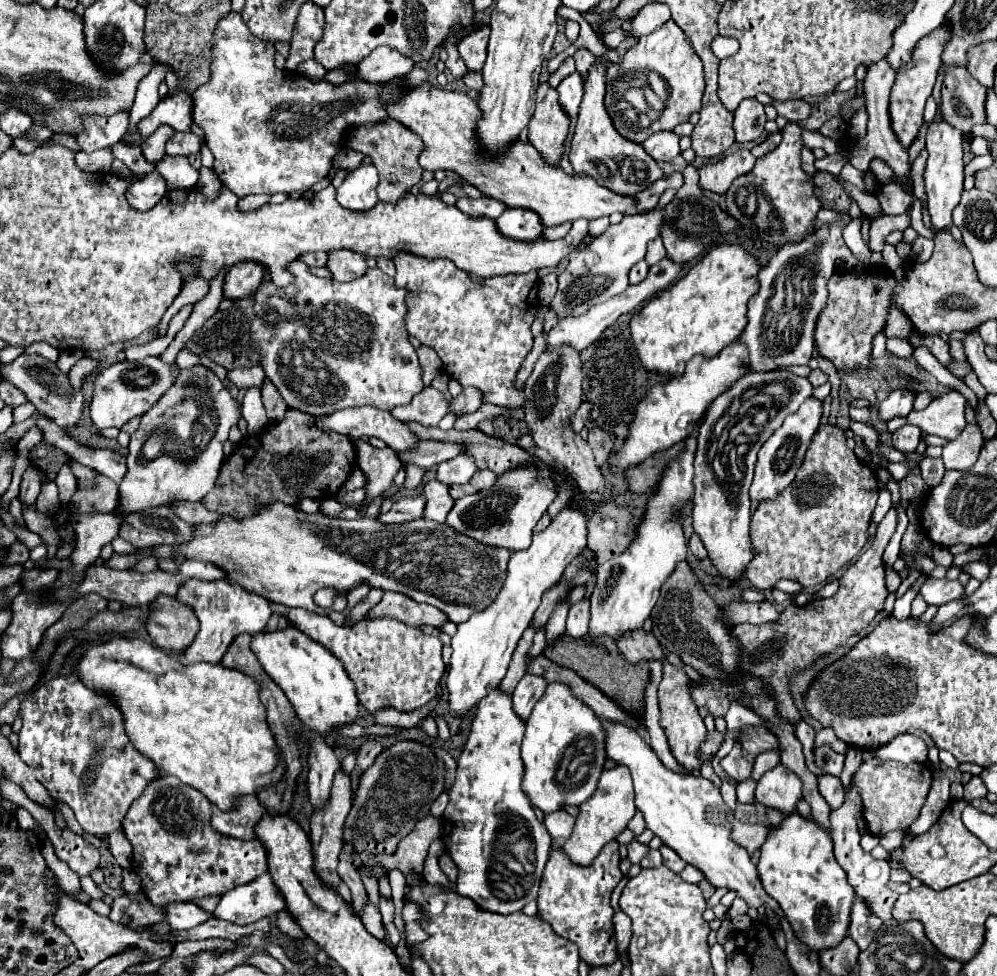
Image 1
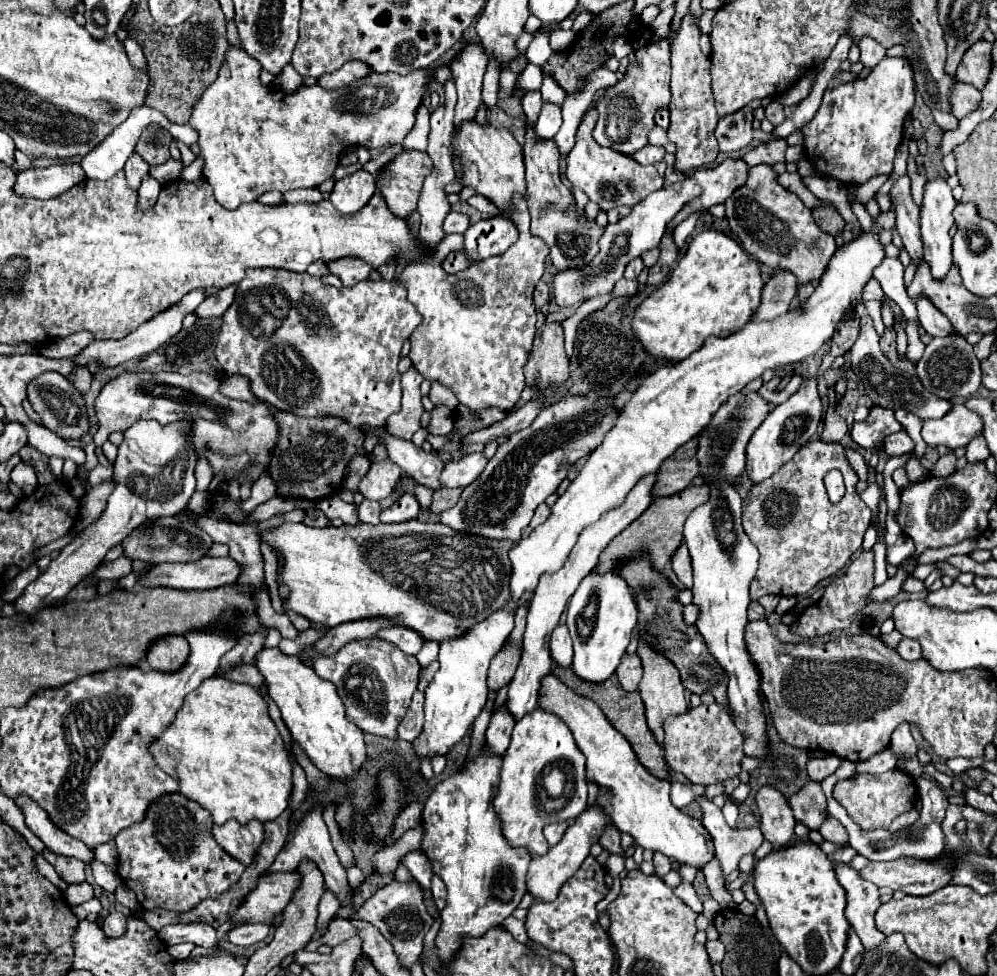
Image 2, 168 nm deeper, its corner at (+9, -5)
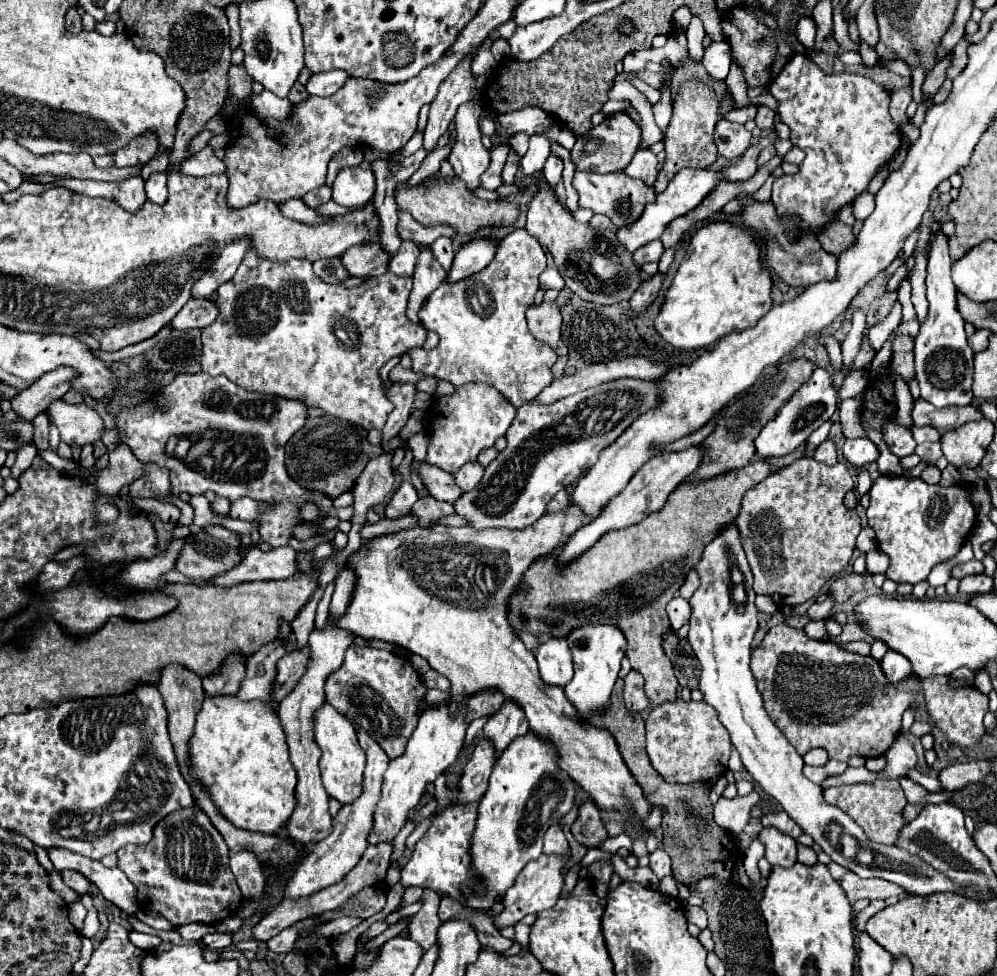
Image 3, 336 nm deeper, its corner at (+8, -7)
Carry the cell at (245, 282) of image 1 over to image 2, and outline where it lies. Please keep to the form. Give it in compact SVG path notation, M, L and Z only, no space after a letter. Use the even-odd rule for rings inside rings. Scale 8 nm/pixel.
M227 286L227 288L219 290L217 296L209 296L205 302L201 302L201 306L193 314L199 318L221 316L227 310L227 306L231 306L233 298L235 298L235 286Z

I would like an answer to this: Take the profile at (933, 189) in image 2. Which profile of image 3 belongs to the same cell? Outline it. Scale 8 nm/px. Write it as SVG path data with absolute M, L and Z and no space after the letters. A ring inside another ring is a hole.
M942 230L930 234L928 242L928 302L930 312L928 320L920 326L920 334L914 338L914 356L916 356L916 380L920 382L922 398L934 404L936 408L944 406L968 406L974 400L972 382L974 382L974 352L966 342L964 320L956 310L956 286L950 276L952 258L948 254L948 236Z

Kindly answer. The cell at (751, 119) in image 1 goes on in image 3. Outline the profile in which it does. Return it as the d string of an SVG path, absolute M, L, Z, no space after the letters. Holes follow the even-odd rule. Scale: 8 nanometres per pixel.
M720 120L714 130L714 142L718 146L718 154L724 158L738 158L746 152L750 146L752 134L736 122L730 120Z

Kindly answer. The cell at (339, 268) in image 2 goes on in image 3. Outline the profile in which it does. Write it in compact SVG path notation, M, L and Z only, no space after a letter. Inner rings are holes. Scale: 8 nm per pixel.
M380 242L366 244L364 248L350 248L342 256L342 266L348 270L350 276L356 278L370 278L382 276L388 270L390 256L382 250Z

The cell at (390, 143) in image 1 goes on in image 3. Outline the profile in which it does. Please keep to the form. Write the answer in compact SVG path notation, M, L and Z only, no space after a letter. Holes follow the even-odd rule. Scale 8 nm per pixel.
M440 174L436 178L436 182L430 184L430 188L424 184L416 184L416 186L410 186L408 182L400 182L396 186L396 204L402 212L408 212L412 214L412 218L424 226L428 224L438 224L438 222L448 222L452 224L458 234L468 234L468 232L474 232L478 228L484 228L484 226L510 226L516 222L518 218L518 208L516 204L510 204L510 202L484 202L484 200L478 200L474 198L466 184L462 180L458 180L456 176L452 176L450 182L442 180Z

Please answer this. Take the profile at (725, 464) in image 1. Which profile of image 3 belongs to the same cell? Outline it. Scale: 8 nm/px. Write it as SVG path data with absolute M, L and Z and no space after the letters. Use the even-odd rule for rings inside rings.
M726 524L712 542L708 542L704 546L704 552L702 552L702 558L700 562L696 564L696 572L700 576L700 588L694 592L694 596L690 598L690 606L692 606L692 616L690 616L690 632L688 632L688 640L702 664L702 674L700 674L700 690L704 694L704 702L708 702L710 706L714 706L718 710L718 716L720 716L720 722L728 728L730 732L730 738L732 738L732 744L734 748L738 750L740 758L742 758L742 764L744 768L750 772L750 776L754 778L754 782L760 784L760 788L770 796L774 798L778 804L782 804L782 808L788 812L790 818L794 818L802 830L806 834L810 834L814 838L814 842L818 842L822 846L822 850L834 860L838 862L840 866L846 866L850 868L852 872L856 872L860 878L870 878L870 876L878 876L878 878L884 878L884 880L890 880L890 882L896 882L900 884L906 892L910 894L918 894L918 896L926 896L926 894L936 894L936 892L956 892L956 894L964 894L964 896L970 896L970 898L980 898L972 892L968 892L966 888L956 888L944 874L940 872L934 872L934 868L928 868L928 864L924 864L922 860L916 860L916 856L908 854L908 852L900 852L900 848L896 846L886 846L886 844L878 844L878 842L872 842L864 836L864 832L858 828L858 824L848 816L844 814L840 808L828 804L822 796L822 786L818 784L812 784L808 782L808 778L802 774L802 768L804 768L804 762L802 762L802 756L792 748L792 744L784 738L784 734L778 732L776 724L768 718L766 714L766 708L762 704L762 696L756 688L756 678L750 670L750 646L752 646L752 638L754 638L754 632L758 628L758 618L756 618L756 606L754 606L754 590L752 590L752 572L750 572L750 566L748 566L748 560L746 560L746 554L744 554L744 548L742 548L742 542L740 542L740 532L736 528L736 524ZM732 564L738 564L740 566L740 572L744 574L744 586L746 586L746 600L744 604L734 604L732 598L730 598L730 568ZM840 834L850 834L858 840L860 846L868 846L872 852L878 852L884 856L884 862L888 864L888 868L884 866L862 866L858 864L856 860L852 858L846 858L842 854L842 846L840 846L840 840L838 836Z

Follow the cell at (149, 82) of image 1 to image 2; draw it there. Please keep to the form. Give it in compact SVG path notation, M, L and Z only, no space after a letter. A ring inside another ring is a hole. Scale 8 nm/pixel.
M145 106L133 108L131 114L129 114L129 118L127 118L123 124L119 124L99 146L95 146L95 148L81 160L81 168L83 168L85 176L87 176L89 180L107 180L107 178L113 178L113 176L125 166L127 158L133 154L133 148L135 148L135 144L137 144L141 132L143 132L143 126L149 126L149 124L159 124L161 128L169 130L169 134L171 134L175 140L185 142L187 146L195 144L197 138L199 138L199 134L197 134L195 128L191 128L189 124L177 126L177 124L169 122L169 120L167 120L159 110L155 110L155 108L145 108Z

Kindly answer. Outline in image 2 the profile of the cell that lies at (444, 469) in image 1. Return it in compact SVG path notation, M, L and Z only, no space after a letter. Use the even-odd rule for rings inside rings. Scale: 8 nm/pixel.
M469 454L459 462L447 462L441 472L441 484L447 488L469 486L485 468L487 458L483 454Z

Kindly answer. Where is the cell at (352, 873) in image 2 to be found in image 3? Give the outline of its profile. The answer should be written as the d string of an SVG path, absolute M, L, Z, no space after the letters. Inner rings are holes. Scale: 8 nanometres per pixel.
M358 730L358 742L366 752L366 770L364 770L364 790L362 794L352 802L352 804L344 804L340 808L340 812L334 816L334 830L330 836L326 836L324 840L320 840L318 844L314 844L314 850L304 856L304 860L300 860L300 864L296 866L294 874L290 876L290 880L286 882L284 890L288 892L290 900L300 900L300 898L308 898L328 886L334 886L338 882L342 882L346 878L346 874L360 862L364 850L368 848L368 836L372 832L372 816L374 810L380 802L380 790L382 790L382 782L384 782L384 772L388 768L390 758L386 756L386 752L378 746L376 740L372 740L368 736L368 732Z

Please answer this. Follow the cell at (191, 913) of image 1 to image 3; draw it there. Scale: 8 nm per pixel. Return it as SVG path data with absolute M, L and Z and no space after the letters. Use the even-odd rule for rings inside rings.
M206 934L204 938L202 938L202 942L206 944L206 946L210 946L210 948L216 948L216 950L220 950L220 948L226 948L226 946L230 946L232 944L232 936L230 934Z

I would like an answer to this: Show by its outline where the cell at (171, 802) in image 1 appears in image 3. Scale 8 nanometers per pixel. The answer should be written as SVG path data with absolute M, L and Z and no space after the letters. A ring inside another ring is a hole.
M178 808L170 816L162 818L154 826L154 836L148 844L126 844L118 850L118 868L128 876L128 880L136 886L138 906L142 910L156 912L170 920L174 926L184 926L190 922L216 924L236 912L242 902L240 888L232 870L228 868L228 846L222 834L214 828L210 818L198 808Z

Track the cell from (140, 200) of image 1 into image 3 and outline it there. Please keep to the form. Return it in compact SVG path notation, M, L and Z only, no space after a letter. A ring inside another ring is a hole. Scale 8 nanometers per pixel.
M166 172L152 174L146 180L146 196L154 204L164 204L166 202L166 196L168 196L168 190L166 190Z

